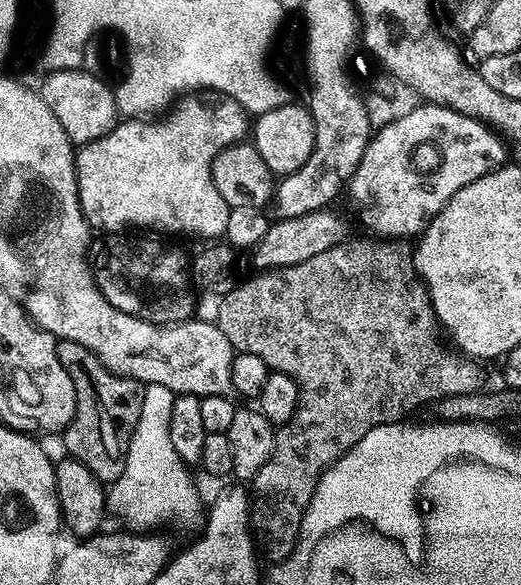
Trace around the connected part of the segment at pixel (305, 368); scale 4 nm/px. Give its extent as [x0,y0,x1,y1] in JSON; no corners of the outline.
[217,241,480,564]

